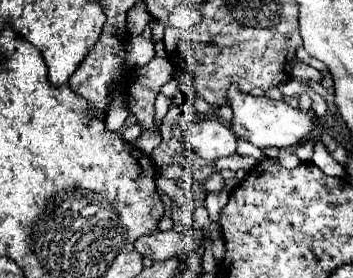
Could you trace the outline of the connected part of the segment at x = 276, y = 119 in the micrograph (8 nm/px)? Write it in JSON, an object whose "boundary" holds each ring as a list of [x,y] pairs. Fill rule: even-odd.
{"boundary":[[[235,86],[229,90],[229,106],[233,108],[233,124],[231,130],[237,138],[245,138],[257,148],[291,148],[301,142],[311,140],[311,132],[317,128],[317,116],[313,110],[301,110],[285,104],[283,100],[271,100],[267,96],[255,98],[251,94],[237,92]]]}

